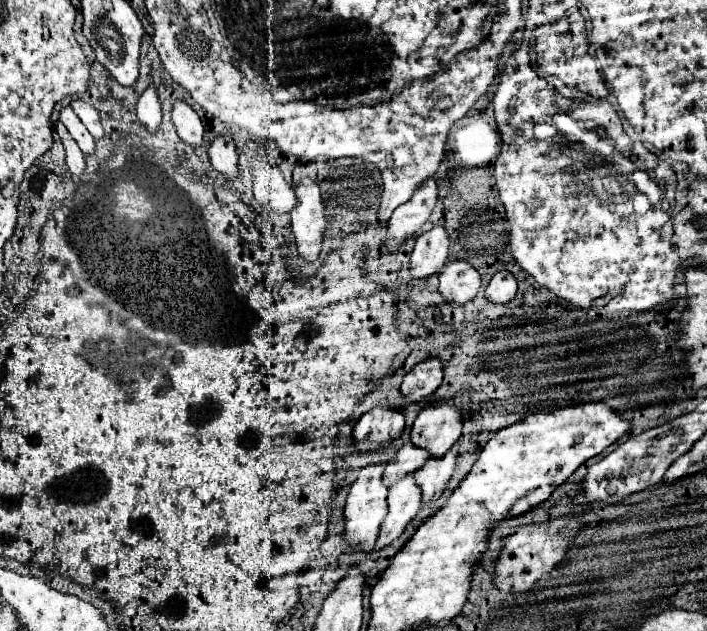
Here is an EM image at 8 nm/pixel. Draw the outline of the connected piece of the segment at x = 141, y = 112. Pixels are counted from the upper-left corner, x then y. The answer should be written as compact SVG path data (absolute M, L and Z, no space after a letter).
M153 83L139 97L137 117L139 117L141 125L145 125L151 133L157 131L157 127L161 123L161 103L159 103L159 97L157 97L157 87Z

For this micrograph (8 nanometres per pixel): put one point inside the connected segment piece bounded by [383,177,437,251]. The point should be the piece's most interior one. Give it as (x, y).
(407, 219)

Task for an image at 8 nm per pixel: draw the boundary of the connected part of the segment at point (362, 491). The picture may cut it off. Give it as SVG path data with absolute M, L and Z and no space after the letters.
M371 463L359 469L359 477L349 489L349 497L345 503L345 539L351 547L361 545L363 551L371 551L377 541L379 527L387 513L387 487L383 483L385 463Z

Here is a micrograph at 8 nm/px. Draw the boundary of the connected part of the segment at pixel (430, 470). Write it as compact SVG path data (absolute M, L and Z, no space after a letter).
M459 443L453 445L453 449L449 449L449 453L445 453L445 457L429 457L429 461L425 461L423 469L417 469L415 479L423 491L423 503L435 501L441 495L441 491L445 489L447 481L453 475L457 449L459 449Z

